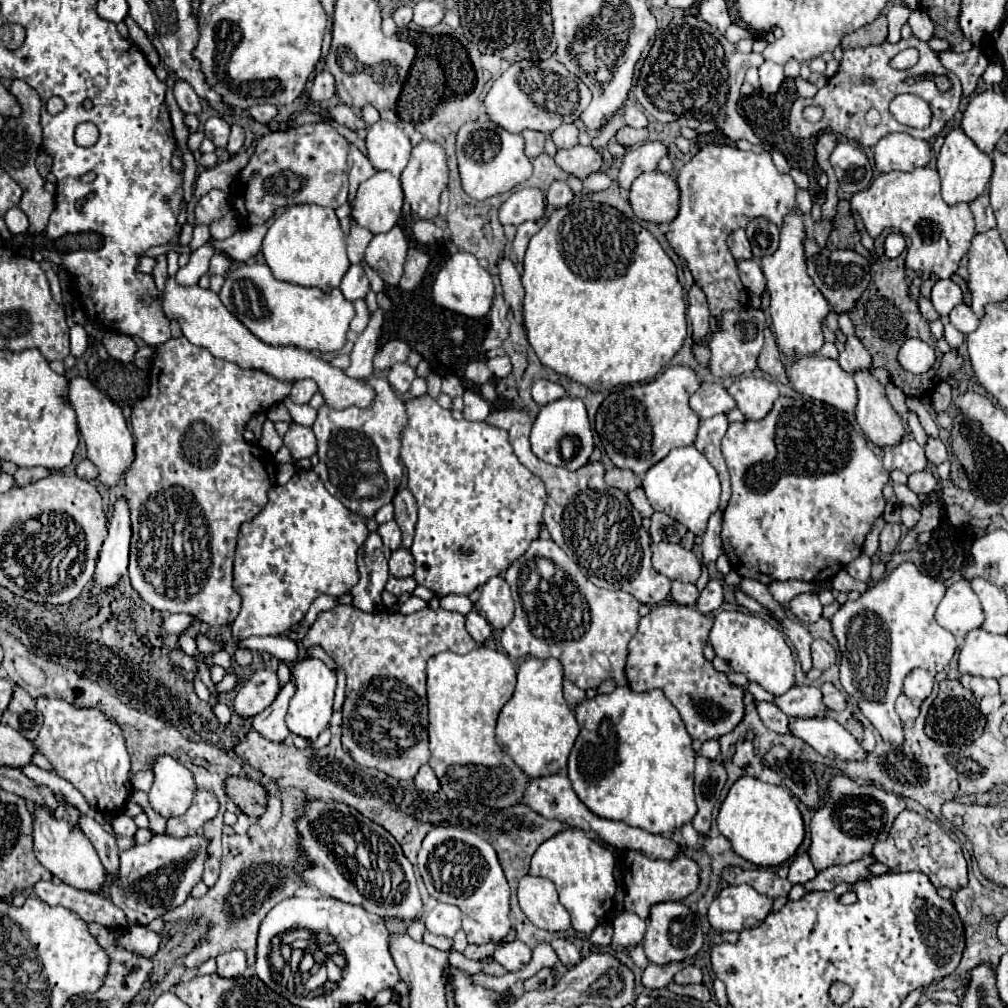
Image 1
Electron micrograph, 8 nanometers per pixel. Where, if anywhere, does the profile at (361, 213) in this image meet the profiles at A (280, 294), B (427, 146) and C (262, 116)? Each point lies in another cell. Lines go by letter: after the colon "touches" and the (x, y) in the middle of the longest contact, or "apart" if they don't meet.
A: apart
B: touches (402, 191)
C: apart

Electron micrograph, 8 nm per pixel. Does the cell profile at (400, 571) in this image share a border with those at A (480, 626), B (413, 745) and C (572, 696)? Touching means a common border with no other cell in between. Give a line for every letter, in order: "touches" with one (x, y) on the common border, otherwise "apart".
A: apart
B: apart
C: apart

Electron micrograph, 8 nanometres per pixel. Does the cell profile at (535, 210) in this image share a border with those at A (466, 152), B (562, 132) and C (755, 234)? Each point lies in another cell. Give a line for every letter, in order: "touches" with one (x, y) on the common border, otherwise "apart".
A: touches (515, 188)
B: apart
C: apart

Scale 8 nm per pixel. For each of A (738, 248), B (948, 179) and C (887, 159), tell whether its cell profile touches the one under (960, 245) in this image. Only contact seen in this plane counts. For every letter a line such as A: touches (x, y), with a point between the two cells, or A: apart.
A: apart
B: touches (941, 193)
C: touches (902, 171)

